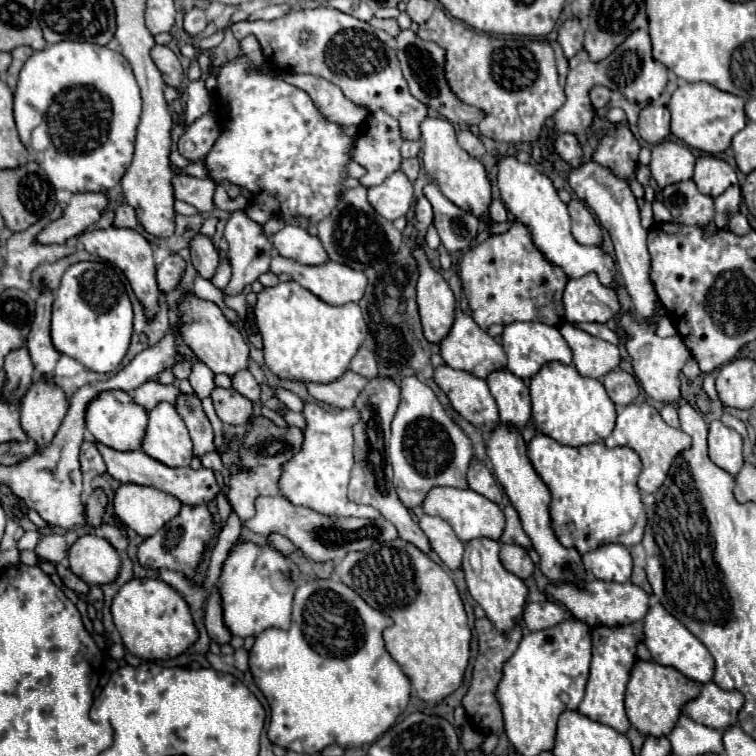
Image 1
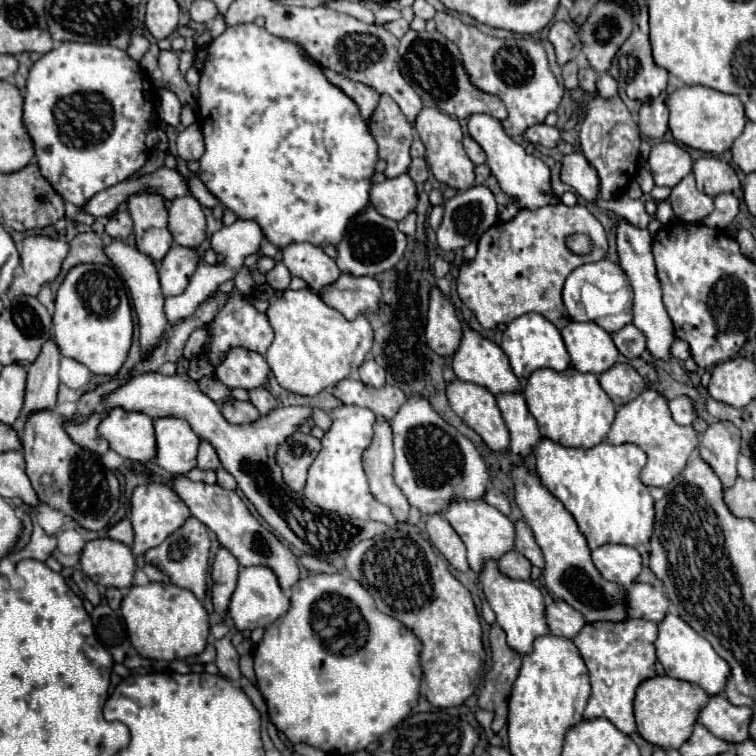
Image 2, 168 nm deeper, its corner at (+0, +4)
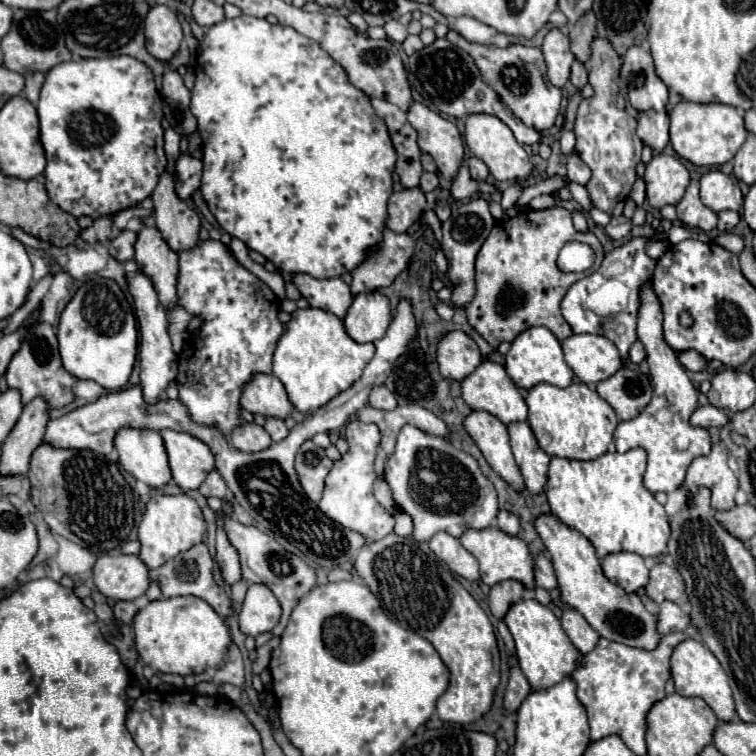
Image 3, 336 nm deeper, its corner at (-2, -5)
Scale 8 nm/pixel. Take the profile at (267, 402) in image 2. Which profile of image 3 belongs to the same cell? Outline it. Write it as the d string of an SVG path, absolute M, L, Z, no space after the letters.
M268 418L264 428L266 428L266 432L270 434L270 438L272 438L274 442L280 442L280 440L286 438L286 434L288 434L286 424L284 424L282 420L278 420L278 418Z

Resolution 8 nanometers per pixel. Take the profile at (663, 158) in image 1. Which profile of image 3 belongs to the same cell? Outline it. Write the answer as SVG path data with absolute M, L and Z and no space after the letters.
M656 154L650 164L646 164L644 182L646 200L652 208L660 210L668 204L676 206L682 200L682 194L686 192L686 186L690 182L690 174L678 158Z

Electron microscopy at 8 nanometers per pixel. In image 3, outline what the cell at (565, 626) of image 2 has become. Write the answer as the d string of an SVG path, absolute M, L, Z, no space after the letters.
M566 610L560 618L564 632L568 634L568 638L574 642L574 646L582 652L588 654L590 650L594 650L594 646L600 640L600 634L596 630L592 630L592 626L586 622L586 618L576 612L576 610Z

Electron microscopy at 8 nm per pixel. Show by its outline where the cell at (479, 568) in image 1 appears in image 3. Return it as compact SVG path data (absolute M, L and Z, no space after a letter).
M526 598L508 610L504 622L514 636L520 668L528 678L532 690L546 690L562 682L580 666L582 654L574 648L574 644L562 630L560 620L554 616L554 612L548 606L542 606L534 598Z

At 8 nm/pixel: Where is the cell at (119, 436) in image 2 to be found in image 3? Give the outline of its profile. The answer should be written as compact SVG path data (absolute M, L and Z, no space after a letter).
M124 428L116 434L114 446L120 454L120 464L136 480L148 484L150 488L170 484L172 474L160 432Z

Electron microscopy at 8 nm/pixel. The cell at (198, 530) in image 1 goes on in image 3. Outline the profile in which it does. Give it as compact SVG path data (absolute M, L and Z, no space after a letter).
M196 544L194 548L178 554L176 558L168 560L164 566L156 568L150 572L150 578L156 580L162 588L162 594L164 598L172 598L172 596L198 596L202 598L204 602L208 602L222 618L230 618L232 616L232 598L216 584L214 580L214 560L206 548L206 544Z

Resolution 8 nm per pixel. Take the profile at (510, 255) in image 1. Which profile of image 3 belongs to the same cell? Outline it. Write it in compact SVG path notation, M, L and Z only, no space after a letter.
M560 206L554 208L546 208L546 210L524 210L520 214L516 214L510 220L502 220L498 222L486 242L482 244L478 256L476 256L476 296L474 300L466 306L466 316L470 326L492 346L498 348L500 342L512 342L520 332L524 332L526 328L532 326L544 326L548 330L552 330L552 334L562 342L564 338L572 336L572 328L568 326L568 322L562 318L560 314L560 302L566 294L566 290L578 282L580 278L586 278L590 272L580 272L580 274L566 274L560 272L556 266L556 258L560 248L566 242L586 242L594 254L596 254L596 262L594 262L594 270L600 268L602 258L604 258L604 250L598 242L598 238L592 232L576 232L572 226L572 214Z

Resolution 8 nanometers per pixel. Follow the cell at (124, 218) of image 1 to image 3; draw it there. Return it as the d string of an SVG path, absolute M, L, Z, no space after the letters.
M122 230L114 240L110 240L110 256L118 262L128 262L134 258L134 242L136 242L136 232Z

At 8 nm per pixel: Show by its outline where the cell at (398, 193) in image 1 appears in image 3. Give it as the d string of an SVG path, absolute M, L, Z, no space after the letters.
M420 188L394 192L388 202L386 226L394 232L406 232L414 222L420 220L424 208L426 208L426 198Z

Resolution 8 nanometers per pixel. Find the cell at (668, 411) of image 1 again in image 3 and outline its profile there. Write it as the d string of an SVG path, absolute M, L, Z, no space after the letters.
M700 406L692 414L690 422L694 426L702 426L702 428L712 428L712 426L722 428L724 424L730 422L730 418L732 418L732 414L728 410L720 410L720 408L714 408L714 406Z

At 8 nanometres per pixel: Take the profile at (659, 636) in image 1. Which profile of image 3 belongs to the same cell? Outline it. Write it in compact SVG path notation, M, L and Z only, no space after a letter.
M684 640L682 644L678 644L674 648L674 654L670 658L672 664L672 678L676 684L676 692L680 696L686 698L702 698L722 722L730 722L736 716L734 710L734 700L732 700L732 690L728 684L728 676L724 672L724 668L720 666L720 662L716 660L716 656L698 640Z

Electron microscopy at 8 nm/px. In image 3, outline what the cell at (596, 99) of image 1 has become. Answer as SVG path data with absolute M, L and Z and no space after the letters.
M576 60L576 62L572 64L572 76L570 76L570 80L572 80L572 84L574 84L578 90L588 84L588 74L586 74L586 68L584 68L582 62Z

